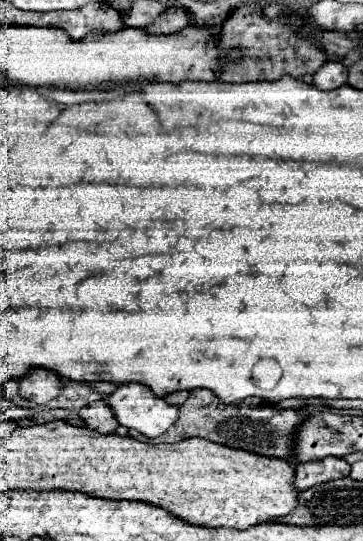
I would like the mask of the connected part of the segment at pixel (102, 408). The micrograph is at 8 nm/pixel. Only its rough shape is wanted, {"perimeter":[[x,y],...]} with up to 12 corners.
{"perimeter":[[103,399],[79,409],[87,429],[103,435],[117,425]]}

